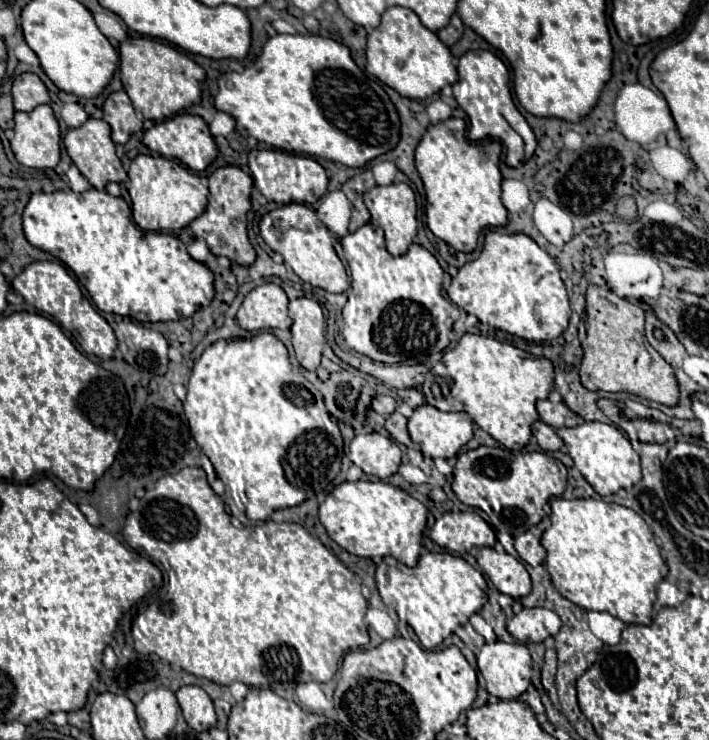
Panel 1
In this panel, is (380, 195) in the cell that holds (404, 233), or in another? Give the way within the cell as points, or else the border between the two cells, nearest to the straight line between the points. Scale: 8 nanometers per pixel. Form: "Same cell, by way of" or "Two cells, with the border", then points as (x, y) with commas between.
Same cell, by way of (397, 224), (385, 215)

